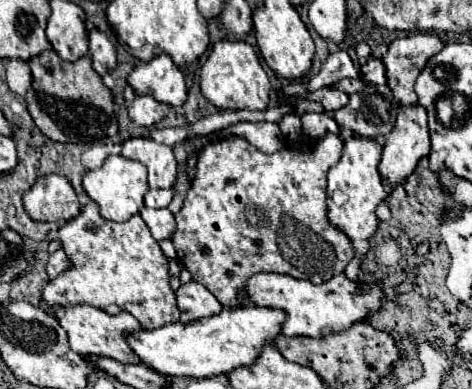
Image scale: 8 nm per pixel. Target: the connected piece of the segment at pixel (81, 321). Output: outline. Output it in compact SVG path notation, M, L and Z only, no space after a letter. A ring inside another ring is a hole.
M72 306L72 308L54 308L54 316L60 320L60 326L68 332L70 338L70 348L82 356L106 356L114 358L122 364L138 364L140 358L130 350L126 342L126 334L134 334L134 330L142 330L140 322L128 314L120 312L116 316L110 316L94 306Z

